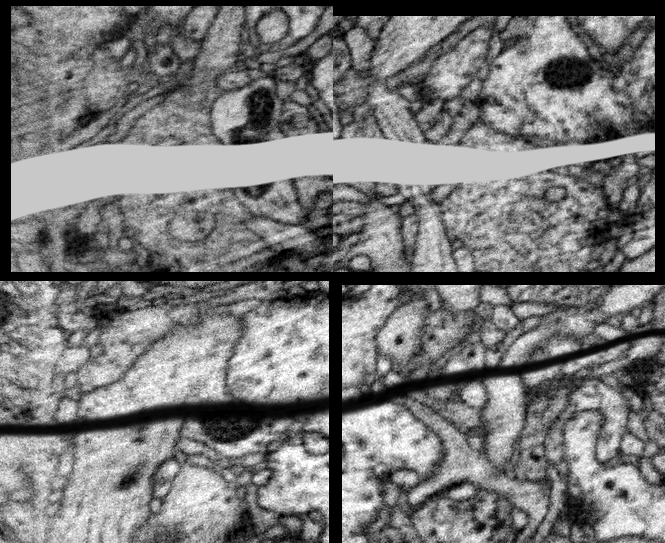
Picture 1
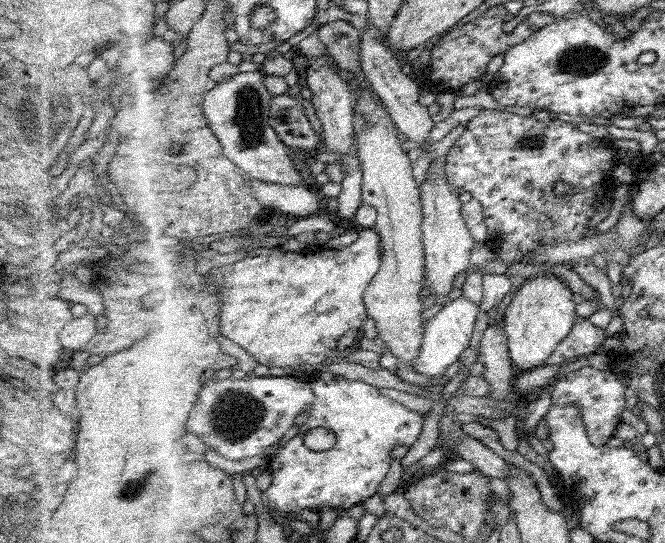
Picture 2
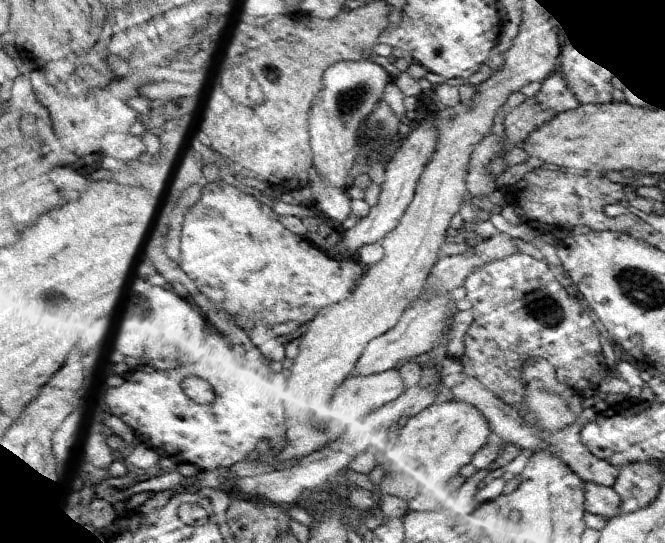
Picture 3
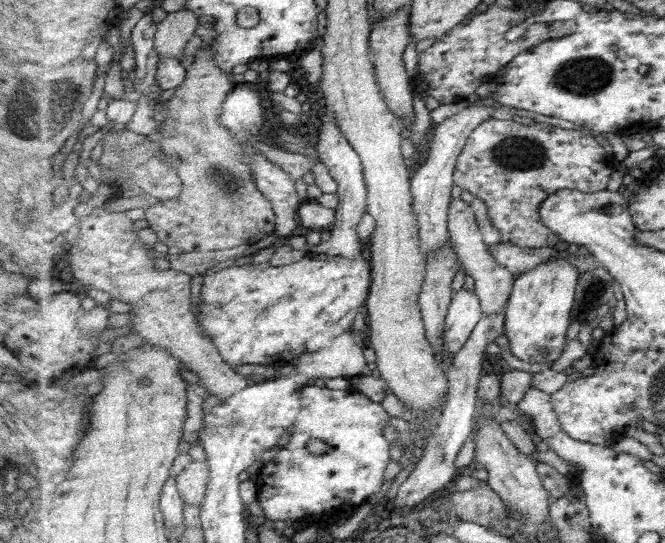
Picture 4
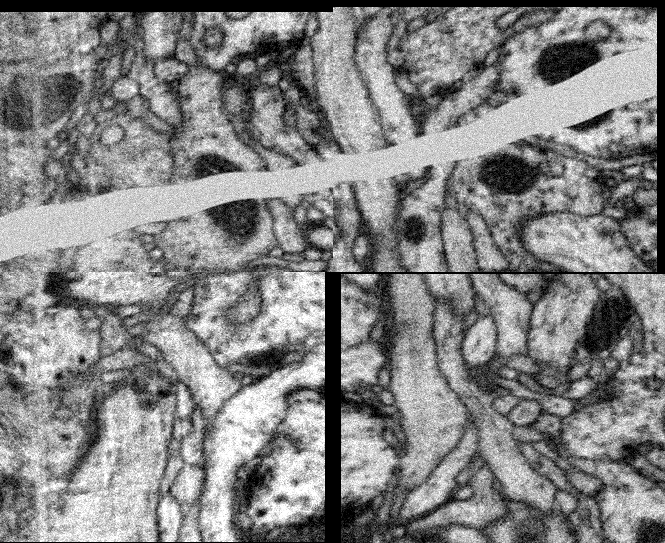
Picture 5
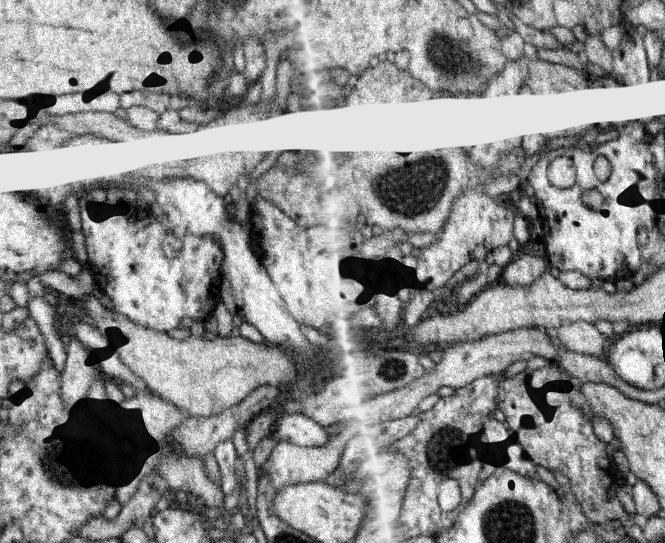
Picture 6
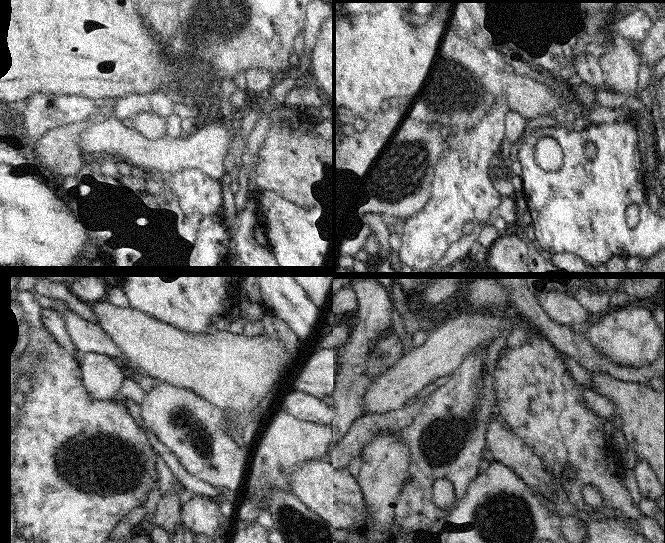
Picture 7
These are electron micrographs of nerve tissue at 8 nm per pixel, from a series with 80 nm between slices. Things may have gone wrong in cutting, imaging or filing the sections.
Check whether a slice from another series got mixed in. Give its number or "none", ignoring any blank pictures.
none

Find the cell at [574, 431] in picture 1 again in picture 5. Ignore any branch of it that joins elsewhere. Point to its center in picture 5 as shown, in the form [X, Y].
[638, 514]

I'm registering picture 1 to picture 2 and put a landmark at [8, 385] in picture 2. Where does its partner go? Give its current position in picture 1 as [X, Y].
[8, 414]

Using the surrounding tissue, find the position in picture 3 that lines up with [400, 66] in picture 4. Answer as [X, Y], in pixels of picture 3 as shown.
[507, 159]

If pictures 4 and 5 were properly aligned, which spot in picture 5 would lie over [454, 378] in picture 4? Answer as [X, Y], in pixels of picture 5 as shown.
[468, 402]

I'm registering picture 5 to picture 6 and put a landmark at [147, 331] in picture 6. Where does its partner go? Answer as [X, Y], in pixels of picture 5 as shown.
[393, 465]

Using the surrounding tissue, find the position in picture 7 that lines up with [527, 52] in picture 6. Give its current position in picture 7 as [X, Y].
[516, 71]

